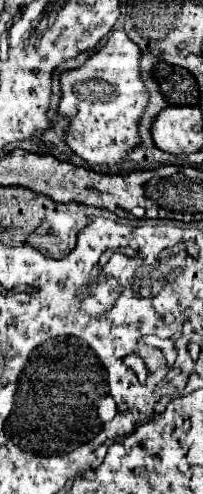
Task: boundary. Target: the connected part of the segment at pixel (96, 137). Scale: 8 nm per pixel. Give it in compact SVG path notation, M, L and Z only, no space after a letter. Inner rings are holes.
M114 29L106 45L102 45L98 53L90 55L78 69L70 69L60 75L60 89L62 97L58 105L58 115L68 117L66 129L68 147L92 167L108 165L112 167L112 171L120 169L126 151L134 149L140 143L138 121L148 105L148 91L140 81L140 47L134 41L130 41L122 29Z

